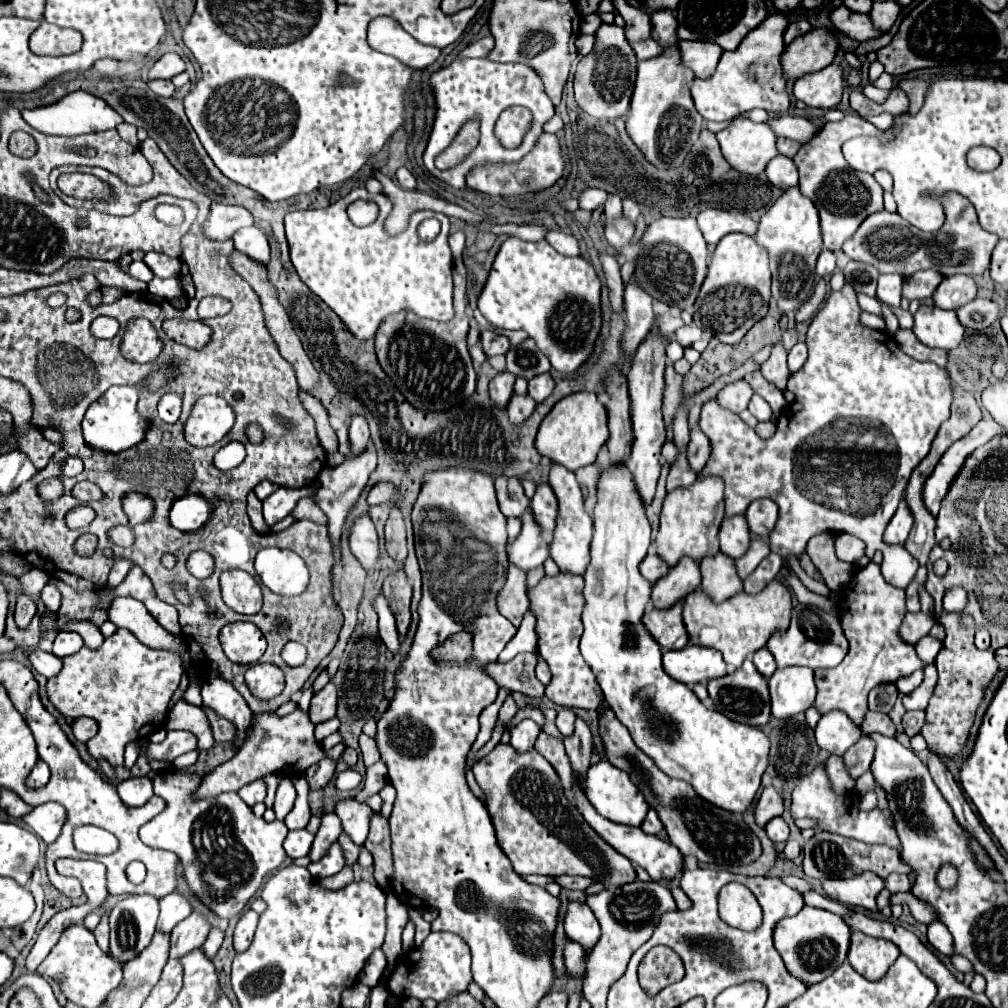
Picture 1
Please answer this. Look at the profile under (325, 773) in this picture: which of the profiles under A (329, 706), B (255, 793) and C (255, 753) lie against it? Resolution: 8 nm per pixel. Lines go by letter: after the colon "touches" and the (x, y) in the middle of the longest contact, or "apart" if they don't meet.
A: apart
B: apart
C: touches (319, 761)

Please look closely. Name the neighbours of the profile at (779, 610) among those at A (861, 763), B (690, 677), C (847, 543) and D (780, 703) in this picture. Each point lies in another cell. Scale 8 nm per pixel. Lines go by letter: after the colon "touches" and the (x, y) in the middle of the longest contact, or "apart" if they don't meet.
A: apart
B: touches (713, 649)
C: apart
D: apart

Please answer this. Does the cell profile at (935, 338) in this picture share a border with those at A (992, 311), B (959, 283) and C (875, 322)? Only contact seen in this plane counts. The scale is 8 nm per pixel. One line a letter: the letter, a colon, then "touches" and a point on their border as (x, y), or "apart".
A: touches (959, 320)
B: touches (944, 309)
C: apart

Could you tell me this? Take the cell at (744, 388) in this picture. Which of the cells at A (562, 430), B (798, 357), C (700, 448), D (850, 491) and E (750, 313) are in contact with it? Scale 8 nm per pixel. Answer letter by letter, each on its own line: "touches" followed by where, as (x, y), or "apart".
A: apart
B: apart
C: apart
D: touches (725, 409)
E: apart

